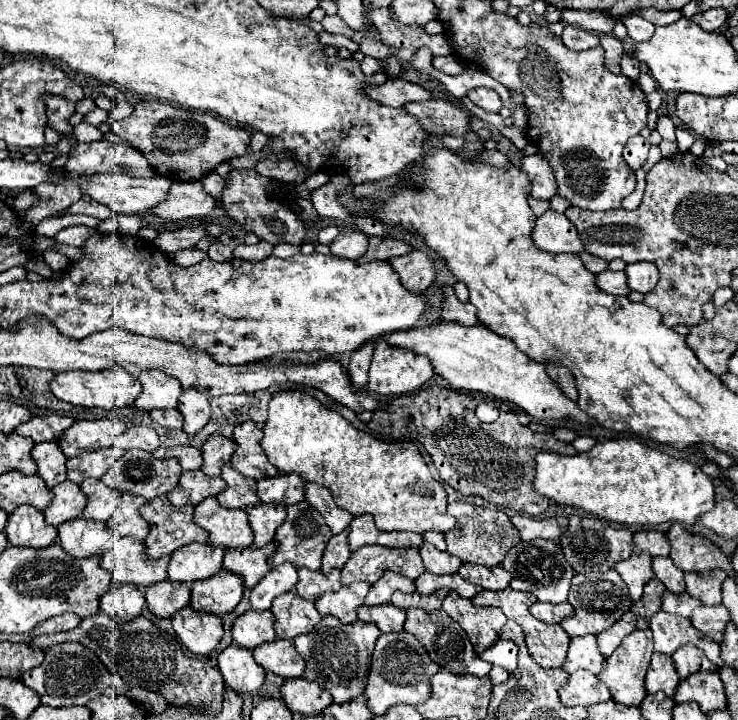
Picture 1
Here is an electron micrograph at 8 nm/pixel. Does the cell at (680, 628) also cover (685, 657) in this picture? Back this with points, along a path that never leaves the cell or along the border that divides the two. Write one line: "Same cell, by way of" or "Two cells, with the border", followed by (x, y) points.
Two cells, with the border (672, 656), (673, 653), (677, 652), (677, 649), (688, 644), (694, 645), (701, 649), (709, 658), (709, 661), (718, 668)

